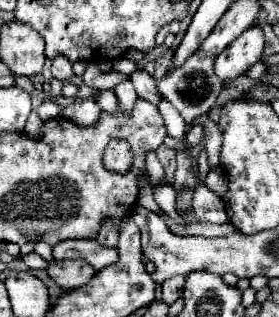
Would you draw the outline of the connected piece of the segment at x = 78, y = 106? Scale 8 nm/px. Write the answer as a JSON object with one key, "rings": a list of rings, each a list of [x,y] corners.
{"rings":[[[80,100],[68,108],[62,108],[62,118],[72,120],[78,126],[92,126],[100,118],[100,106],[94,100]]]}

